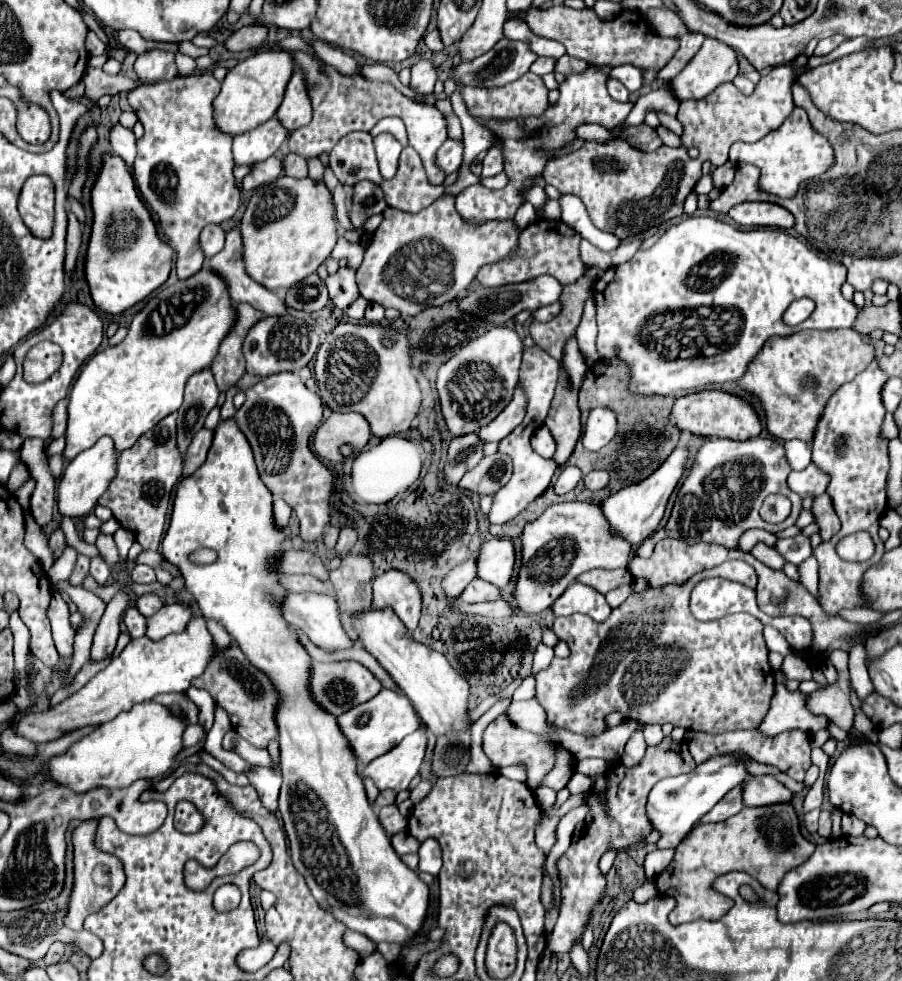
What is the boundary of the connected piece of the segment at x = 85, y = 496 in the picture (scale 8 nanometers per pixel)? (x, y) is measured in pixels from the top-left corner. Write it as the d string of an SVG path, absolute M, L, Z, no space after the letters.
M102 437L90 449L82 451L72 463L68 463L68 467L64 469L64 475L60 479L60 485L58 485L58 511L60 511L60 515L70 517L70 519L88 515L96 507L98 497L108 489L108 483L114 479L116 461L118 461L118 453L114 451L112 439Z

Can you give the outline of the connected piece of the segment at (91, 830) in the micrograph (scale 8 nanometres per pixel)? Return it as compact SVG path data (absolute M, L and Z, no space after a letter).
M84 821L76 831L74 831L74 891L70 897L70 905L68 905L68 913L64 919L64 925L80 931L82 929L82 921L100 911L100 907L104 907L106 903L112 901L112 897L120 891L120 887L124 885L124 867L120 863L120 859L116 859L110 853L104 853L100 849L96 849L94 845L94 833L96 833L96 823L98 821Z

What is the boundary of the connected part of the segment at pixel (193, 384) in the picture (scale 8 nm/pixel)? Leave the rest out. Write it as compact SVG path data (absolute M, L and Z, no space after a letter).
M210 369L198 371L188 379L184 403L178 411L178 447L182 455L188 449L194 433L204 427L204 419L210 413L210 409L216 407L218 395L220 391L212 379Z

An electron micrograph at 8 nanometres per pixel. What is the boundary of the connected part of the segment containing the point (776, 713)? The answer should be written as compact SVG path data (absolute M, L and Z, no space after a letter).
M776 683L776 691L770 703L770 709L766 717L762 719L758 731L764 737L776 737L784 731L800 729L808 735L826 729L828 727L828 717L826 715L814 715L810 709L806 709L806 699L800 689L790 691L786 683Z

